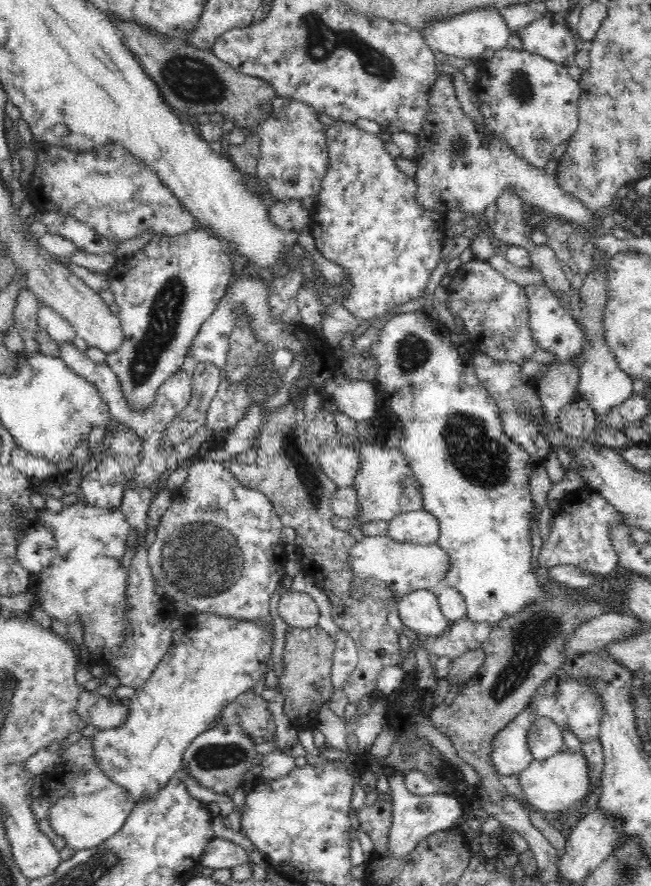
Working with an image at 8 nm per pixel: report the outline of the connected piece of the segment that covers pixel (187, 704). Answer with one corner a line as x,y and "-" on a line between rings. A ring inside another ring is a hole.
200,612
184,617
183,625
173,633
170,648
152,677
135,691
129,701
131,711
125,726
101,730
93,738
94,759
100,769
122,789
126,789
126,793
130,793
134,804
164,789
169,780
178,775
178,769
183,766
185,750
192,740
211,728
212,722
229,702
251,691
260,678
266,678
268,666
273,666
272,643
274,634
268,623
236,621

